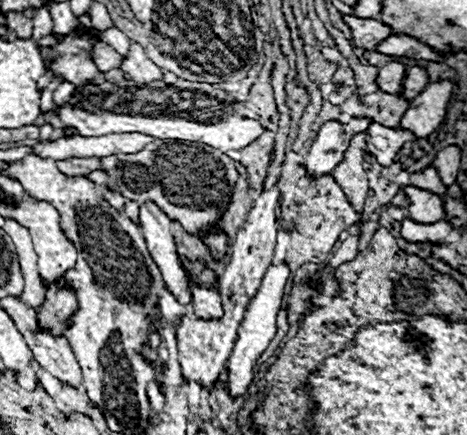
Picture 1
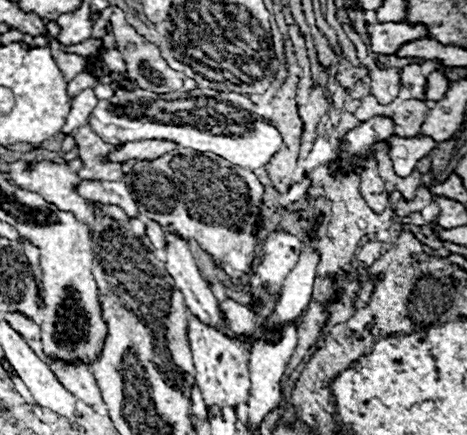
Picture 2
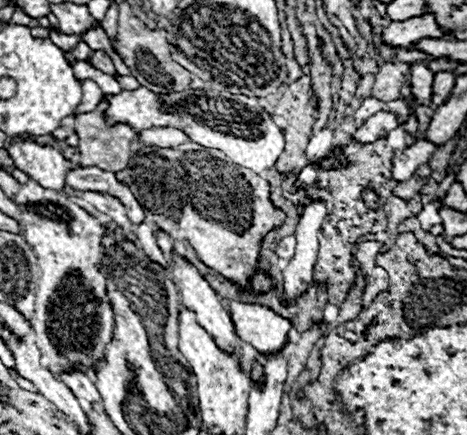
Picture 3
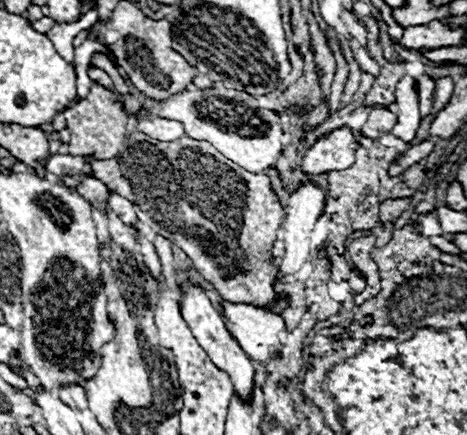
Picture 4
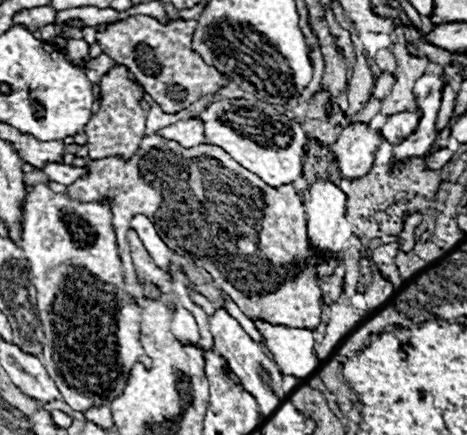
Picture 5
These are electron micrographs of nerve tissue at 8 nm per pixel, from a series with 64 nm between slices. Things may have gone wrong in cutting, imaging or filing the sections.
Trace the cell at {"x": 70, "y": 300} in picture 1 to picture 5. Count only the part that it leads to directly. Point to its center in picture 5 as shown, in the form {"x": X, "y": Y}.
{"x": 91, "y": 334}

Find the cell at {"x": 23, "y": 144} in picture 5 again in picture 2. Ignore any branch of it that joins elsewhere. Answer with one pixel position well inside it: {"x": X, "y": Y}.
{"x": 145, "y": 373}

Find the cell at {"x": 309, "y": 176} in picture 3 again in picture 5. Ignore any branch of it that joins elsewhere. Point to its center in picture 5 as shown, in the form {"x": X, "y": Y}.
{"x": 354, "y": 153}

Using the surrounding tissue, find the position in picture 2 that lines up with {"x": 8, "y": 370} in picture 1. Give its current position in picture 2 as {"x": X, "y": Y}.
{"x": 24, "y": 382}

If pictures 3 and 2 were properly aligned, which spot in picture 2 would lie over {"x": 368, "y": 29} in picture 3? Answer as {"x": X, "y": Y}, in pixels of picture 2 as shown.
{"x": 367, "y": 31}

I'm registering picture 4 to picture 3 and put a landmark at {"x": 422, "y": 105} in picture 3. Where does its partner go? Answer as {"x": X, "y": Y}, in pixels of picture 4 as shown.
{"x": 416, "y": 108}

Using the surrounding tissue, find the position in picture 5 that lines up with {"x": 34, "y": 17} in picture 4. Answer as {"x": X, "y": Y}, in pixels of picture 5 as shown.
{"x": 46, "y": 39}

